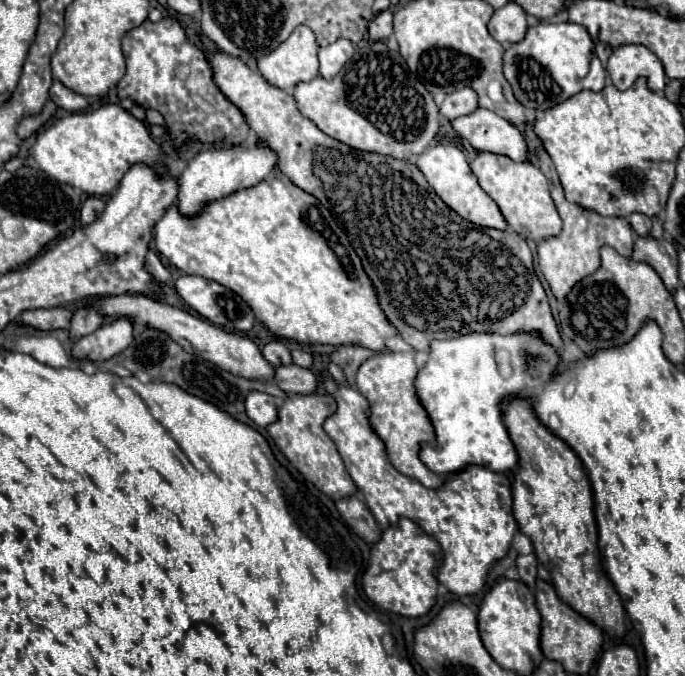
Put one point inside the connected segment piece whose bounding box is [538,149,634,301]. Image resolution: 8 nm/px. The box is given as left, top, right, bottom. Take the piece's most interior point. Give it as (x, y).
(564, 260)

